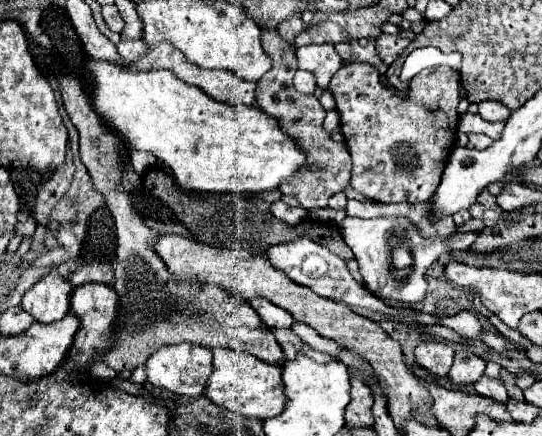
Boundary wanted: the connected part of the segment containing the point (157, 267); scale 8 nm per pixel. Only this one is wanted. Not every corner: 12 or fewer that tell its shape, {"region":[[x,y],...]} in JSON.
{"region":[[69,74],[81,162],[117,228],[119,314],[99,358],[135,370],[191,342],[287,362],[247,302],[179,282],[131,208],[139,186]]}

